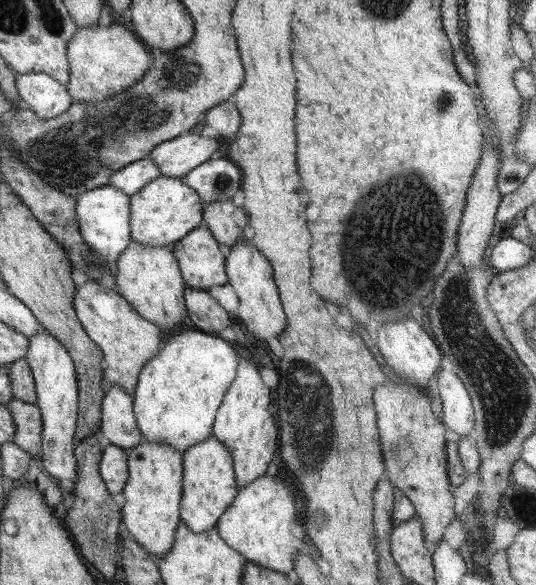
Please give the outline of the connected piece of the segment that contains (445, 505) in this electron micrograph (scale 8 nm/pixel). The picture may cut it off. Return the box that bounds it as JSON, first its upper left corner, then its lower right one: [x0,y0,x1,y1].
[373,381,454,553]

